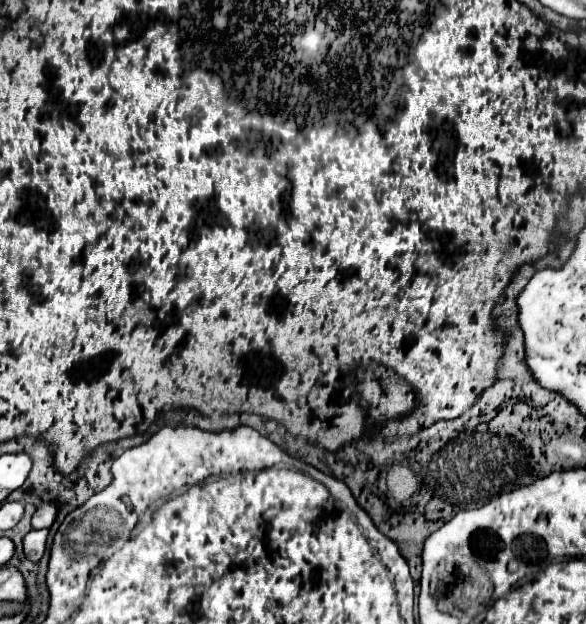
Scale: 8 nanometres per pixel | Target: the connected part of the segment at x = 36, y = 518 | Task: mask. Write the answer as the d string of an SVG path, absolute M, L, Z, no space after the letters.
M43 504L35 510L35 514L31 518L31 526L33 528L49 528L55 520L55 514L57 514L55 504Z

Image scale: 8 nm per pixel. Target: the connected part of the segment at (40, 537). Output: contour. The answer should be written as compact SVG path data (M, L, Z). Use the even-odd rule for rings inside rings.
M31 530L23 538L23 552L31 562L39 562L43 552L45 552L45 540L47 540L49 530Z

